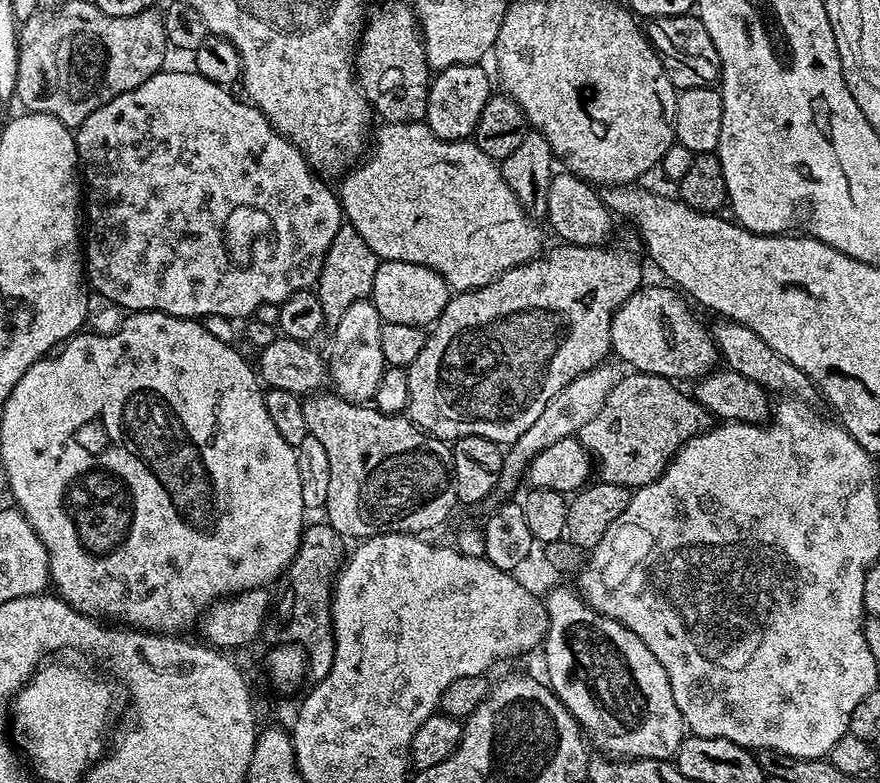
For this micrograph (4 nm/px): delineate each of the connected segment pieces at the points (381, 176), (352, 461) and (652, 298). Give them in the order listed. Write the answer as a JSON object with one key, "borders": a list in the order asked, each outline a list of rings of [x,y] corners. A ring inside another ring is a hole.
{"borders":[[[[424,122],[412,124],[381,123],[375,129],[370,151],[363,157],[362,163],[343,173],[340,182],[338,199],[343,219],[352,224],[354,230],[358,230],[358,234],[362,234],[366,246],[370,246],[370,250],[374,250],[376,256],[379,256],[381,260],[414,262],[426,266],[438,273],[448,283],[448,287],[453,293],[469,292],[475,288],[486,286],[490,281],[498,279],[506,270],[519,264],[525,264],[527,260],[535,260],[537,256],[541,255],[542,249],[545,247],[544,236],[540,233],[541,225],[525,212],[523,206],[518,202],[518,198],[514,198],[514,190],[510,190],[510,186],[506,186],[506,178],[502,178],[499,163],[488,157],[471,139],[443,140],[438,138],[434,134],[434,130],[430,130],[427,123]]],[[[321,390],[313,392],[303,397],[304,405],[302,414],[306,418],[308,434],[318,438],[322,442],[322,447],[326,450],[326,459],[330,462],[330,486],[326,490],[326,502],[322,509],[323,515],[326,514],[326,523],[341,537],[356,536],[355,538],[367,538],[370,536],[381,536],[391,532],[411,532],[413,534],[428,534],[431,528],[436,528],[452,512],[452,507],[457,507],[458,501],[456,491],[452,485],[452,450],[445,441],[432,436],[428,432],[423,432],[416,423],[408,419],[407,415],[391,416],[385,412],[379,412],[375,406],[365,406],[364,404],[352,404],[349,400],[344,400],[337,396],[335,391]]],[[[641,286],[617,306],[610,326],[612,352],[620,355],[629,369],[665,376],[673,382],[696,382],[707,376],[718,364],[711,331],[688,309],[689,301],[675,287],[648,287]]]]}

